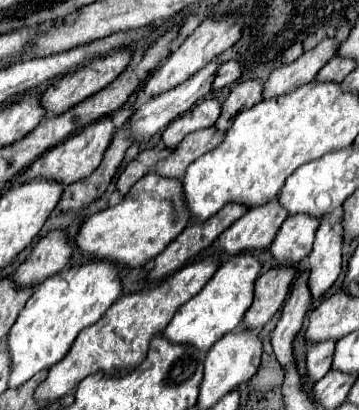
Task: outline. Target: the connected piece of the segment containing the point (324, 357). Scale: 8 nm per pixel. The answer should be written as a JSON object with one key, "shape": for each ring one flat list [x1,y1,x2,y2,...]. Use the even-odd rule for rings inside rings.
{"shape":[[337,340,333,342,317,342,309,348,307,352,307,376,317,382,321,380,329,370,331,370,331,362,333,362,333,346,337,344]]}

